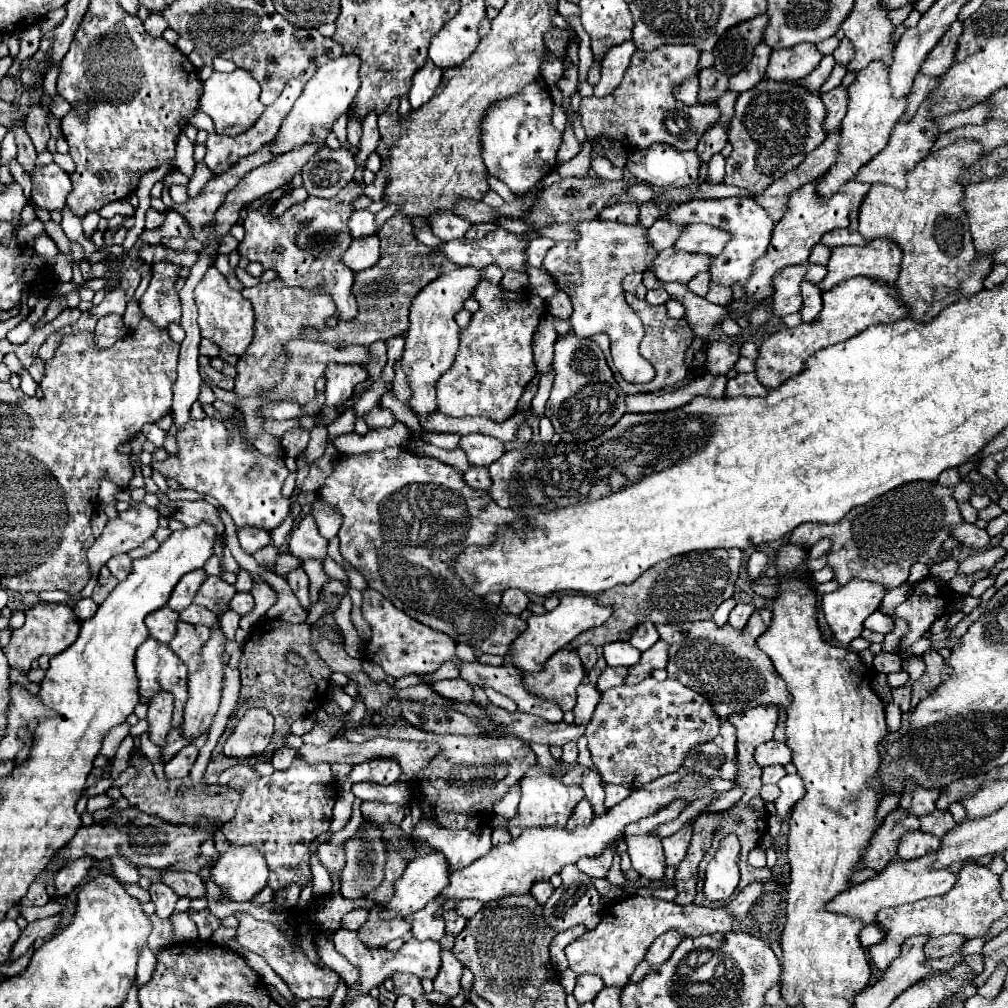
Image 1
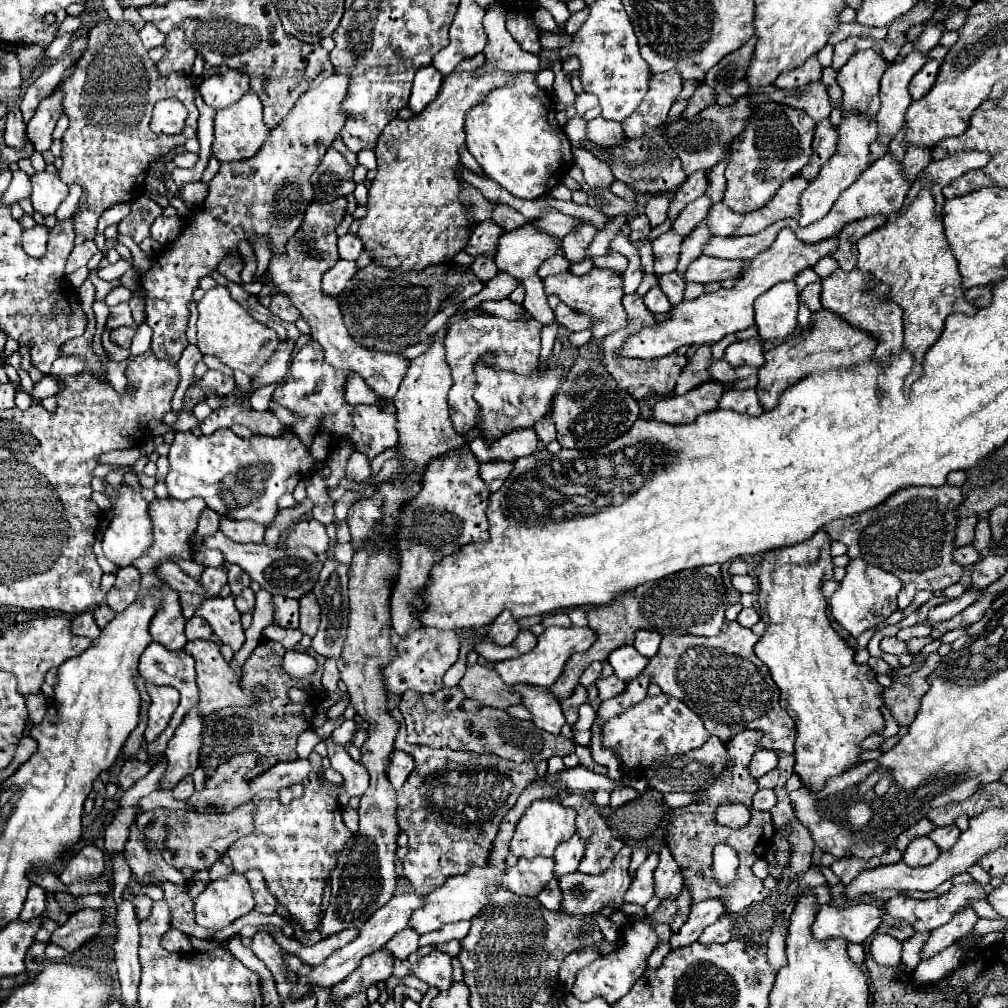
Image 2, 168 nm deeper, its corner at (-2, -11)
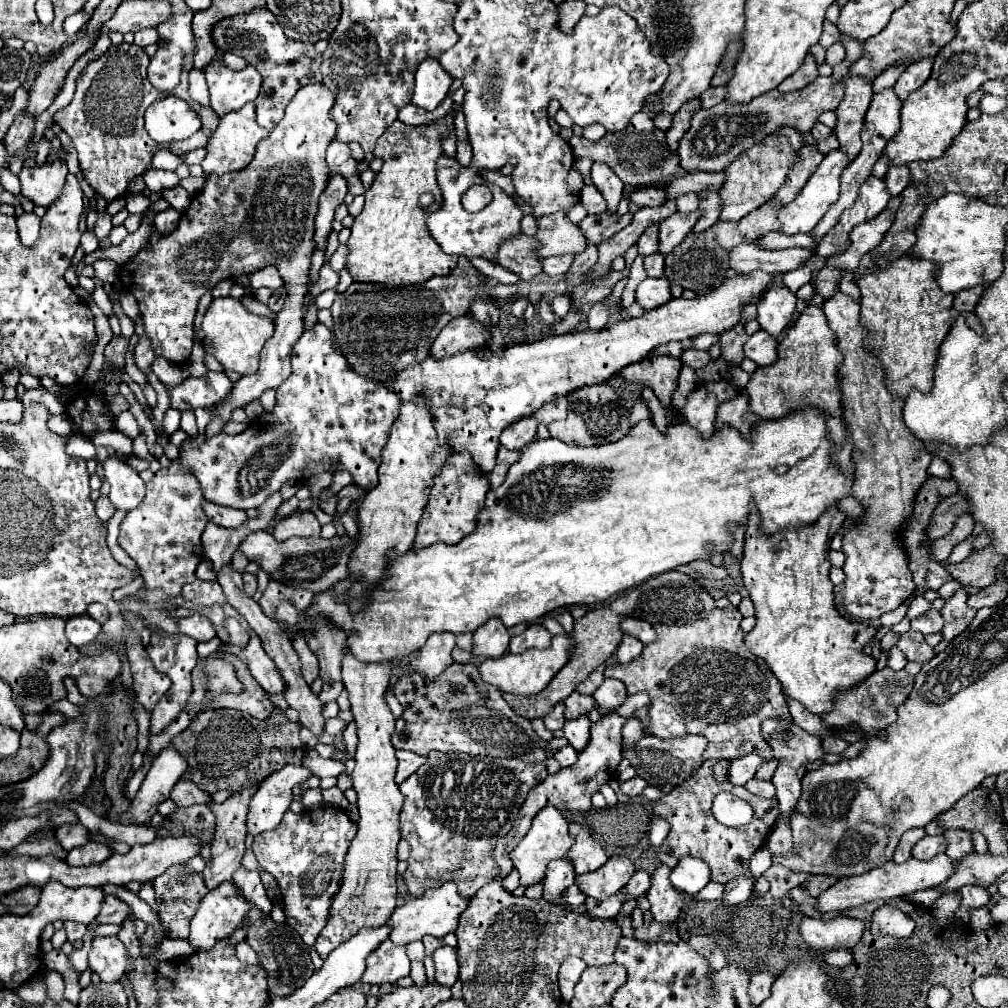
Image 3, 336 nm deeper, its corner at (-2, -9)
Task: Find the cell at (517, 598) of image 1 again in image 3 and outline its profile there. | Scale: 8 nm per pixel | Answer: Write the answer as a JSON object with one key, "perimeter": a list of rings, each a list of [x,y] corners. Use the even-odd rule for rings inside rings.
{"perimeter":[[[490,619],[474,631],[472,653],[478,657],[502,657],[508,651],[508,643],[508,629],[498,619]]]}

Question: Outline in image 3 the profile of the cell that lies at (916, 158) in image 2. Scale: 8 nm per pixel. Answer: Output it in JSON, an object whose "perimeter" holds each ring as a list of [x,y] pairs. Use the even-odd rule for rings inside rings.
{"perimeter":[[[902,165],[902,167],[890,167],[884,181],[886,181],[886,189],[888,193],[894,197],[894,195],[900,195],[906,187],[908,187],[908,167]]]}

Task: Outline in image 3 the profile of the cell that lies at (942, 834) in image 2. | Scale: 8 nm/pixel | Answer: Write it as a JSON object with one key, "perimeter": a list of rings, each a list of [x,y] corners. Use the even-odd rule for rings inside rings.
{"perimeter":[[[950,829],[950,831],[944,831],[944,837],[948,841],[948,849],[946,849],[946,855],[954,861],[962,859],[964,855],[968,855],[970,851],[974,851],[974,845],[972,845],[972,837],[968,831],[958,831],[958,829]]]}

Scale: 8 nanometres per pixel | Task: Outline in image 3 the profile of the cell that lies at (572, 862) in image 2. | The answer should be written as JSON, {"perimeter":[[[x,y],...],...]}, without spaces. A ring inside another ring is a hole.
{"perimeter":[[[558,859],[558,861],[550,861],[548,863],[548,869],[546,869],[546,877],[542,881],[544,885],[544,899],[550,903],[550,905],[558,905],[562,909],[568,909],[568,911],[574,911],[574,913],[584,913],[586,910],[585,904],[579,907],[570,907],[564,899],[564,891],[574,885],[574,867],[570,865],[568,859]]]}

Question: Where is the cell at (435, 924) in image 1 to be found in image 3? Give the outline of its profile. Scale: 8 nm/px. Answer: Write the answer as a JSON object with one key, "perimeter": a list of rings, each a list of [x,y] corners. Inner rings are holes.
{"perimeter":[[[386,939],[368,955],[366,971],[360,981],[368,985],[396,983],[408,973],[410,973],[410,959],[406,957],[406,947],[394,945],[390,943],[390,939]]]}

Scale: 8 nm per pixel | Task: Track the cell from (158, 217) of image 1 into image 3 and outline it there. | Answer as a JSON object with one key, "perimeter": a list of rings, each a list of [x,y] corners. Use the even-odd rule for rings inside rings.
{"perimeter":[[[168,207],[166,211],[162,211],[162,213],[158,213],[158,215],[154,217],[154,227],[156,227],[156,231],[158,231],[158,233],[168,235],[170,231],[174,231],[174,229],[176,229],[178,219],[180,219],[180,213],[178,213],[176,209]]]}

